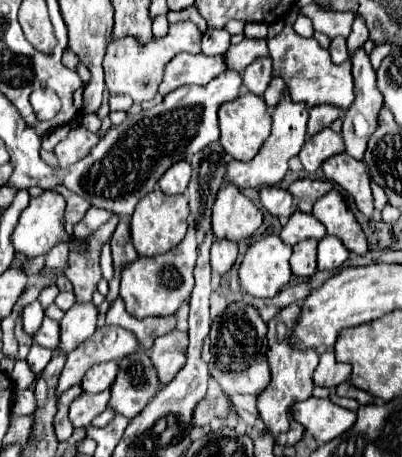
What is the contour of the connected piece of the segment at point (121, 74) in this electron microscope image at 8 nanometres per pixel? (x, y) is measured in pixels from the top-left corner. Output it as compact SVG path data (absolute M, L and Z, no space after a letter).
M193 22L171 24L169 32L163 38L157 38L157 40L153 38L153 44L141 44L137 38L131 38L131 36L111 40L103 58L105 86L109 88L111 94L131 96L135 104L151 100L157 94L157 88L161 84L165 64L179 52L189 52L189 54L201 52L201 32Z

